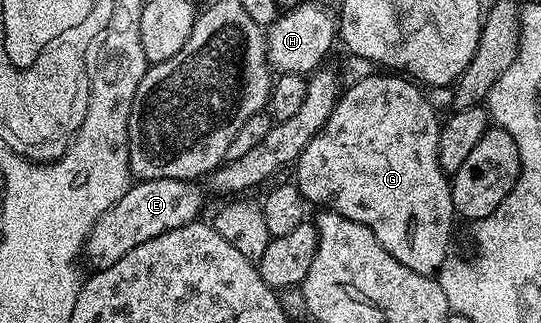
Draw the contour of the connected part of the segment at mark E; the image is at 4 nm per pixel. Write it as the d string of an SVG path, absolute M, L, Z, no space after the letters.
M154 178L133 183L132 187L126 190L126 194L122 194L122 198L118 198L118 202L114 206L110 206L110 210L103 212L98 218L98 222L94 222L88 235L88 241L84 244L83 259L86 264L88 259L89 269L92 270L114 266L114 262L118 262L118 258L122 258L122 254L130 254L130 250L134 250L134 246L142 246L142 242L150 242L150 238L158 238L158 234L166 234L178 226L193 223L199 217L196 215L204 208L204 196L206 197L205 189L199 183L190 180Z

